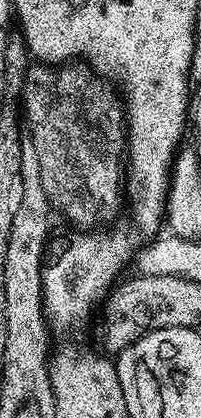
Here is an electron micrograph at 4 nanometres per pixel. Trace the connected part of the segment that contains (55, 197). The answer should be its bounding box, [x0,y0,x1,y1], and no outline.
[19,65,127,233]

